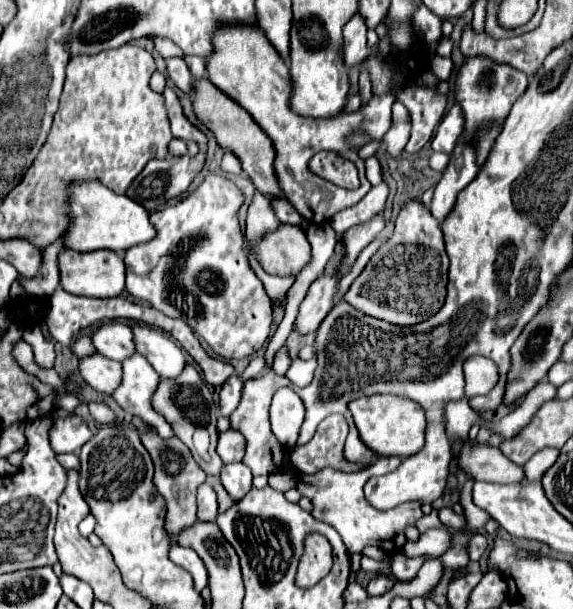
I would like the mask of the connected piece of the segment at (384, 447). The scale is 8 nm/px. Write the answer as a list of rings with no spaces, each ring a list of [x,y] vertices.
[[[376,394],[356,398],[348,404],[360,438],[364,444],[378,452],[378,456],[412,456],[422,450],[424,446],[424,432],[426,432],[426,414],[420,404],[404,396],[390,396],[390,394]]]

